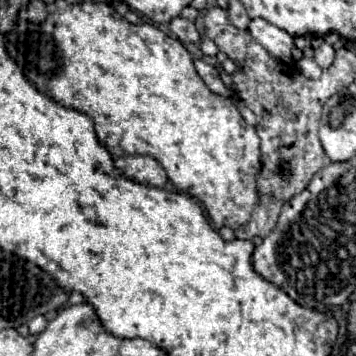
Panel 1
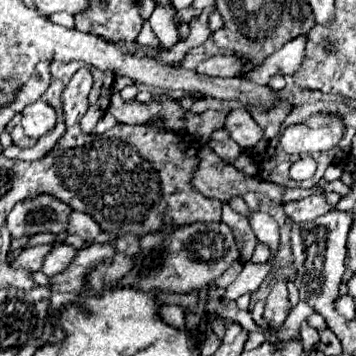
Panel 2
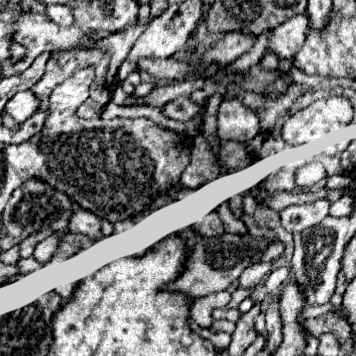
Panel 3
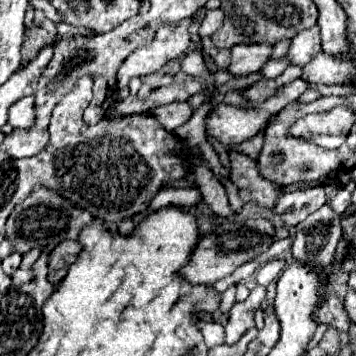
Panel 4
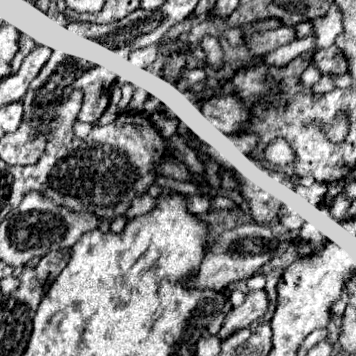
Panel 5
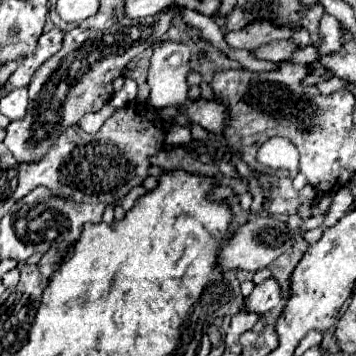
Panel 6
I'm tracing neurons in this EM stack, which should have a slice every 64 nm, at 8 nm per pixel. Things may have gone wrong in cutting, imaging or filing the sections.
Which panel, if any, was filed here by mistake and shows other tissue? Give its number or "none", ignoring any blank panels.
1

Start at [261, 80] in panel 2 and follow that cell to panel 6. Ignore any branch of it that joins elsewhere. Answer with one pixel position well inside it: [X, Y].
[334, 32]

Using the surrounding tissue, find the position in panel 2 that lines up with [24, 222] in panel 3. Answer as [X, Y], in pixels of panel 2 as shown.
[26, 230]

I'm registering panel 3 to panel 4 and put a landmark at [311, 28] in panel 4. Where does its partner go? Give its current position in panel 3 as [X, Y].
[303, 13]

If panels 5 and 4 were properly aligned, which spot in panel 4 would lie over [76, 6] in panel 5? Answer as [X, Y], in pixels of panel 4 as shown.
[70, 14]

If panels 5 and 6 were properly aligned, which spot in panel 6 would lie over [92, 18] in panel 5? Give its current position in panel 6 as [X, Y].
[86, 25]

